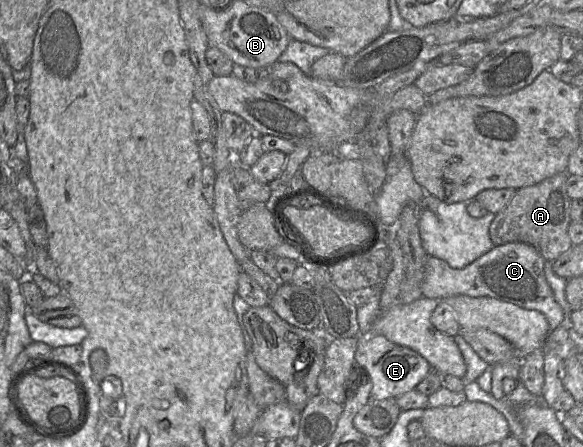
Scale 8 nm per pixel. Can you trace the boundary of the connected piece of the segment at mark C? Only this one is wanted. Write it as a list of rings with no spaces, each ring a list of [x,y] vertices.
[[[513,242],[494,246],[489,252],[462,269],[453,269],[442,259],[428,256],[422,296],[442,299],[456,295],[492,297],[528,310],[537,310],[547,319],[550,330],[567,324],[567,315],[556,302],[544,274],[546,260],[531,245]]]

